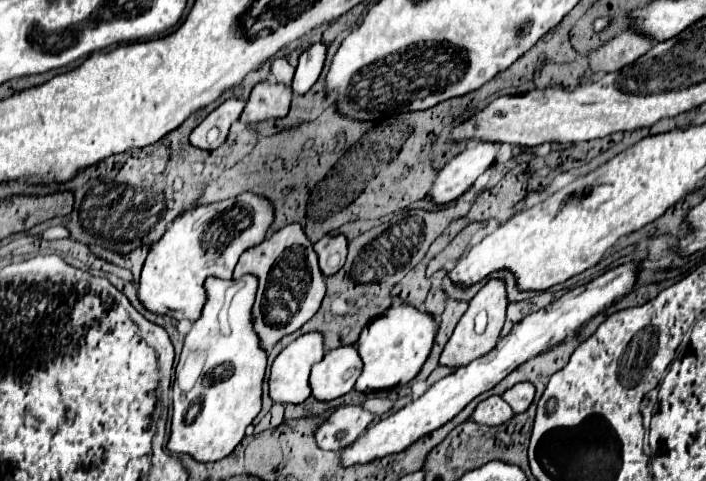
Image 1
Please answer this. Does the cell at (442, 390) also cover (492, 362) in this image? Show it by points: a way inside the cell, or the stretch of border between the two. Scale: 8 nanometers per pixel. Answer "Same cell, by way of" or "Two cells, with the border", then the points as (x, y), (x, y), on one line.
Same cell, by way of (467, 381)

